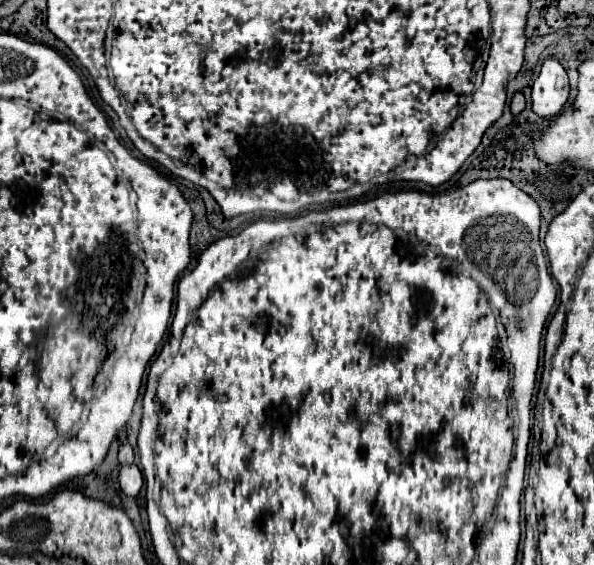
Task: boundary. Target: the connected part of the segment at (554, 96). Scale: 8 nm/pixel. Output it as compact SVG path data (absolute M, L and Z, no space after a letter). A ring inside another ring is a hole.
M545 58L541 74L531 90L533 112L539 118L555 118L569 100L569 78L565 68L555 58Z

